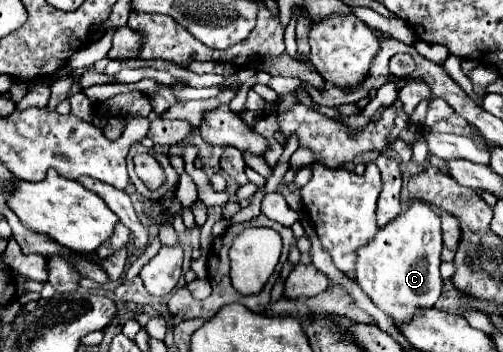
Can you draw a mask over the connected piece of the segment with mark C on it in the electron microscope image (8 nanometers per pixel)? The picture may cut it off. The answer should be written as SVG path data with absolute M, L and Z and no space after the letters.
M413 202L397 220L357 252L357 284L393 320L409 320L413 312L431 308L441 296L441 220L425 202Z

